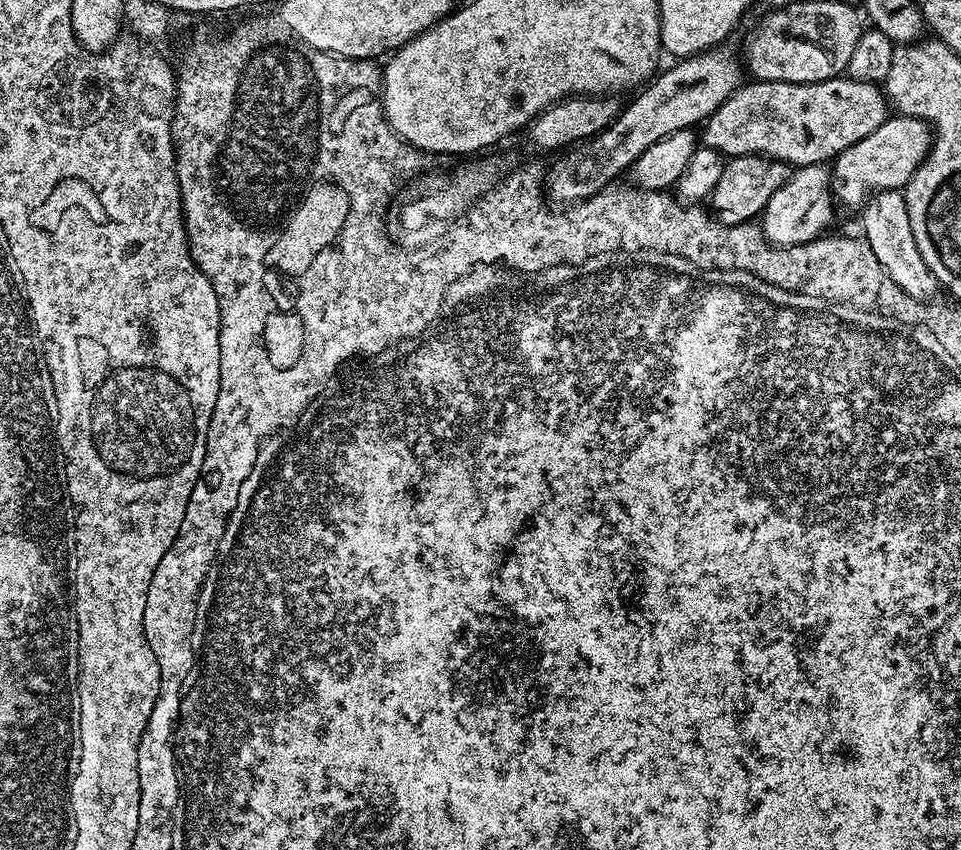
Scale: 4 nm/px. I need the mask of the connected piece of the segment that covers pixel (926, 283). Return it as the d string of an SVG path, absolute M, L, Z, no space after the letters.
M882 188L873 192L863 205L864 232L862 239L874 250L874 258L886 270L886 274L902 291L919 302L926 302L938 292L936 275L926 266L922 254L918 254L918 242L914 242L914 230L910 230L910 214L906 210L906 198L898 188Z

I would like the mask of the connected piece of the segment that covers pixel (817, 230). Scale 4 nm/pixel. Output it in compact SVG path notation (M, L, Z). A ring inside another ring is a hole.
M805 164L797 167L789 175L788 181L778 186L774 194L770 194L770 202L766 202L762 213L764 237L768 239L769 244L777 248L789 248L795 244L805 244L817 239L829 231L828 223L832 220L832 204L834 205L834 197L830 187L829 169L823 164Z

